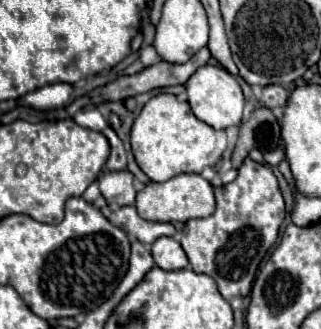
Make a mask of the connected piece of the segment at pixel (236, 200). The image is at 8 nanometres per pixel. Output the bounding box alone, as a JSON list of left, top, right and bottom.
[180,157,286,299]

